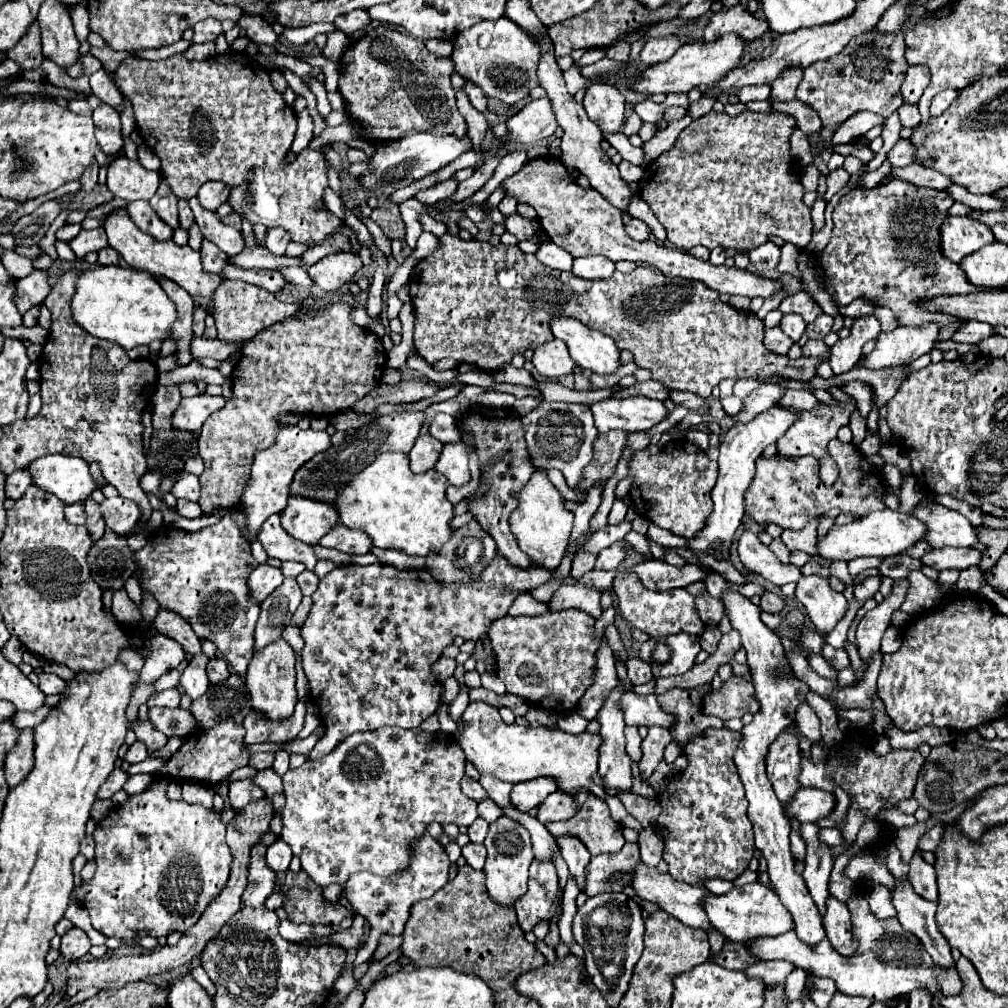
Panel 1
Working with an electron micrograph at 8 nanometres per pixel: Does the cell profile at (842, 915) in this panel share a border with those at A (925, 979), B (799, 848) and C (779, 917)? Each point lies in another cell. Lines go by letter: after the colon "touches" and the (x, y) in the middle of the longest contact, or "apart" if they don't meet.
A: touches (850, 934)
B: apart
C: apart

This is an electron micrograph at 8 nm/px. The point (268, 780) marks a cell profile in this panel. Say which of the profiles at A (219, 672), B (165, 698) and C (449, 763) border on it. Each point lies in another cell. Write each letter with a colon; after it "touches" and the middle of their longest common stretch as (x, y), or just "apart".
A: apart
B: apart
C: touches (283, 794)

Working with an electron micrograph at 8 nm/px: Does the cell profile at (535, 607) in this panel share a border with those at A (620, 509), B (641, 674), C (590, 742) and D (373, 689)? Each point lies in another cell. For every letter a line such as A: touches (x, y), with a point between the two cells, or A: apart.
A: apart
B: apart
C: apart
D: touches (515, 598)

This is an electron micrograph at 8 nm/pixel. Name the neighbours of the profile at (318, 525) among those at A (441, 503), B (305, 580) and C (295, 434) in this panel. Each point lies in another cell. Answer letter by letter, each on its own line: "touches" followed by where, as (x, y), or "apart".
A: touches (337, 513)
B: apart
C: touches (286, 504)

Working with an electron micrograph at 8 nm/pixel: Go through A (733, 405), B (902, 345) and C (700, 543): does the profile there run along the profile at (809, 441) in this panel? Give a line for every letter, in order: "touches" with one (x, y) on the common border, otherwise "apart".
A: apart
B: apart
C: touches (789, 426)

